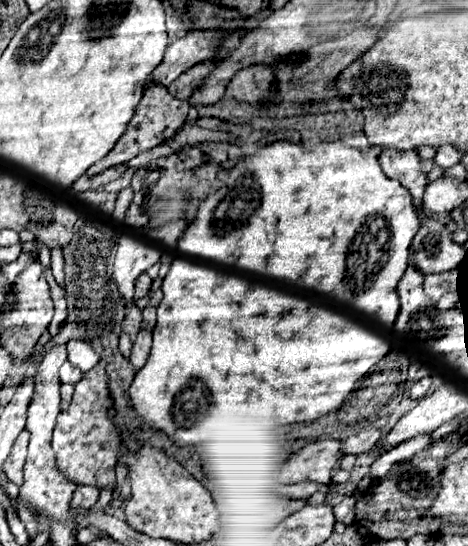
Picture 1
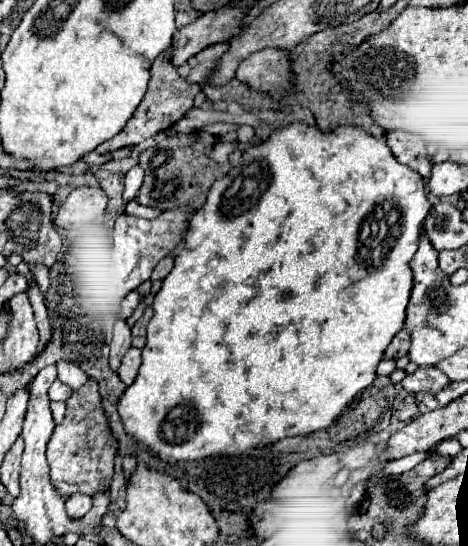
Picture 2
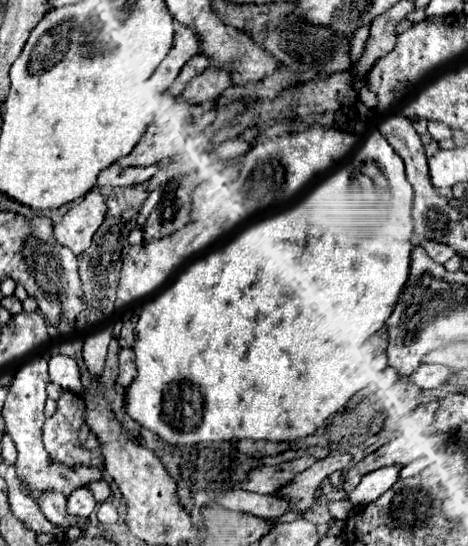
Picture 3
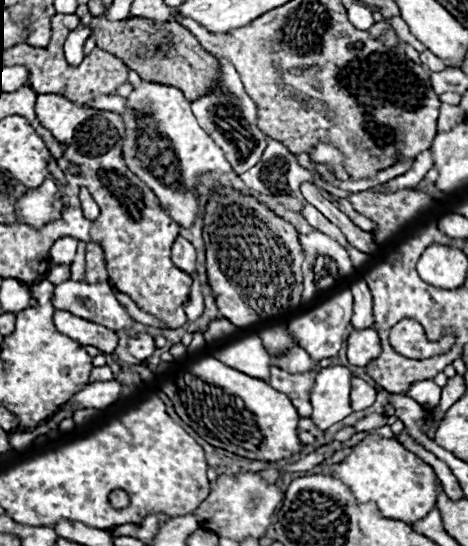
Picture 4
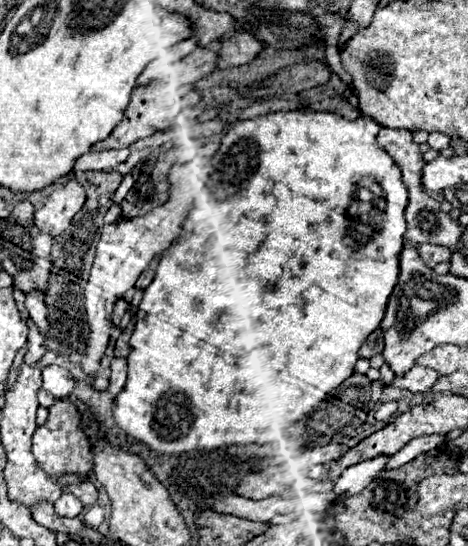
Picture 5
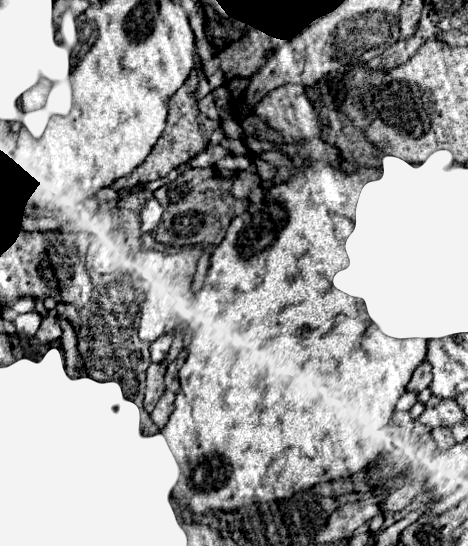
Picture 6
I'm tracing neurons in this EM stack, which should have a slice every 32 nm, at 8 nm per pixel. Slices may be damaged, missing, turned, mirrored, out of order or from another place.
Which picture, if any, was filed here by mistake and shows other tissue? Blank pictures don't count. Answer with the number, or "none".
4

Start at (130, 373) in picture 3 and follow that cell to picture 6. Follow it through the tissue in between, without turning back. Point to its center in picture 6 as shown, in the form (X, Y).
(164, 408)

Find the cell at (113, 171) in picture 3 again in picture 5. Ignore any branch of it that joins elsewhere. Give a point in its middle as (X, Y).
(105, 160)

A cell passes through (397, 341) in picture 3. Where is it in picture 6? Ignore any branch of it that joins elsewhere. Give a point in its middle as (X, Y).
(464, 354)

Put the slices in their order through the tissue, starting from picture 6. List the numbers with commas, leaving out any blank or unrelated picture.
6, 2, 1, 5, 3

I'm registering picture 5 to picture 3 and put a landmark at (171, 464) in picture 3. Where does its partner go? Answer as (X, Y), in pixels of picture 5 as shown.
(159, 470)

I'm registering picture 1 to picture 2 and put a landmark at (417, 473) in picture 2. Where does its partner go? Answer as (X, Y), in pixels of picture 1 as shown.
(428, 452)

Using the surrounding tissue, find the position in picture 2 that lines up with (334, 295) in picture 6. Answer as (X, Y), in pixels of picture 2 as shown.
(315, 259)

